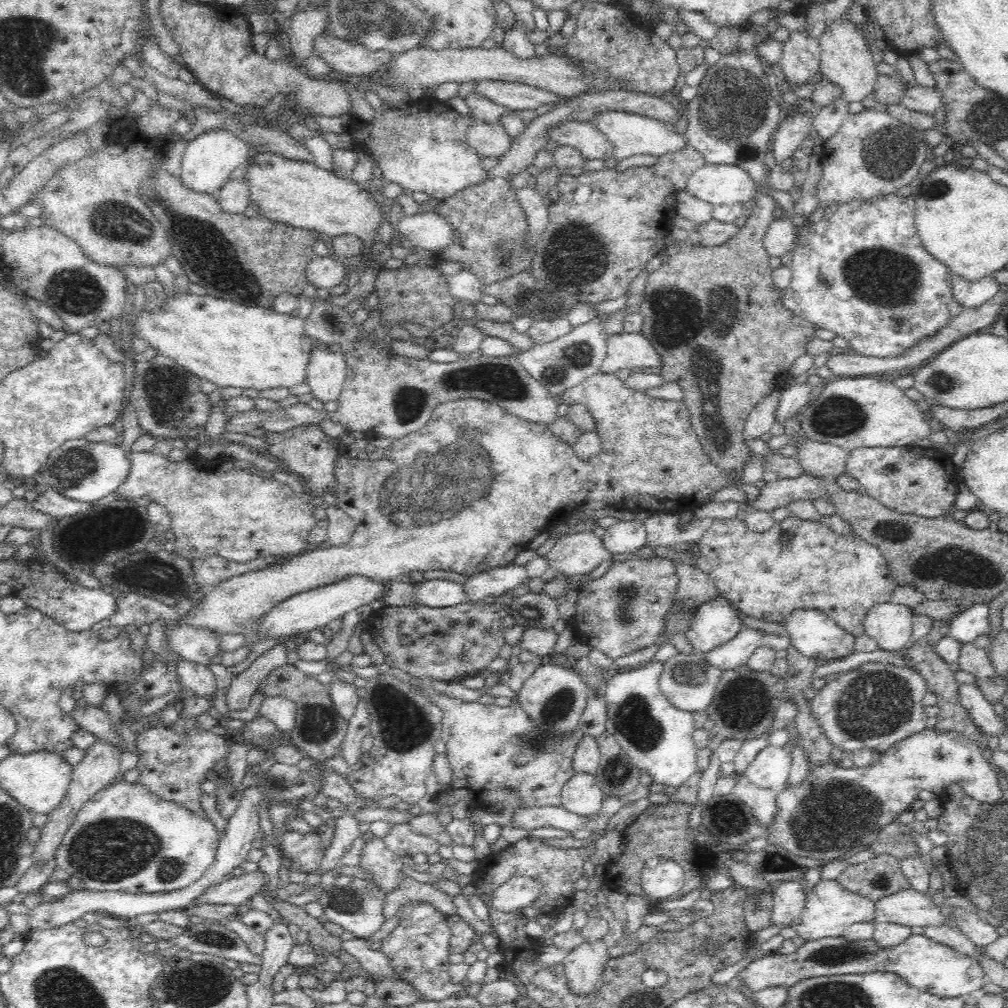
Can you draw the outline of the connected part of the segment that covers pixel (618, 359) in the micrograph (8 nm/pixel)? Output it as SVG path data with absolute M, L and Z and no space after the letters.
M623 331L607 336L606 356L600 371L617 373L624 368L658 368L660 355L641 333Z

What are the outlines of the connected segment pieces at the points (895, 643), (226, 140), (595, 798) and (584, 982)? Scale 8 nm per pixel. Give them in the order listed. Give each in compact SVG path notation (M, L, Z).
M888 601L870 608L864 630L882 650L903 653L911 644L914 617L910 607Z
M222 130L188 138L187 149L181 159L181 184L201 196L218 197L229 184L232 172L247 162L250 152L248 147L240 137Z
M575 772L562 789L563 808L577 816L594 819L603 808L603 792L592 775Z
M603 939L584 941L564 958L562 963L568 977L568 986L582 999L594 994L596 986L600 984L600 976L611 960L609 947Z

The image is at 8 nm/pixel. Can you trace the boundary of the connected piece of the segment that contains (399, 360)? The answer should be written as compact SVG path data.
M313 301L313 311L304 320L304 336L308 336L322 344L340 344L341 352L344 355L347 368L347 377L344 381L342 392L338 397L338 406L330 415L324 416L334 424L344 426L348 432L363 432L367 438L379 437L390 438L392 441L399 440L403 436L420 430L431 418L434 409L442 403L453 400L472 398L476 400L488 401L500 405L506 412L516 415L528 422L550 424L556 417L557 404L552 393L534 380L524 368L517 357L486 357L480 355L479 358L459 359L449 363L434 363L429 359L414 359L399 356L392 351L391 347L373 348L370 340L357 340L360 327L354 324L351 314L344 307L332 305L332 303L320 304Z

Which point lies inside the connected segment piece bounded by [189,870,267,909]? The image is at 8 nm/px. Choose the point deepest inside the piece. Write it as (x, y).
(235, 891)

